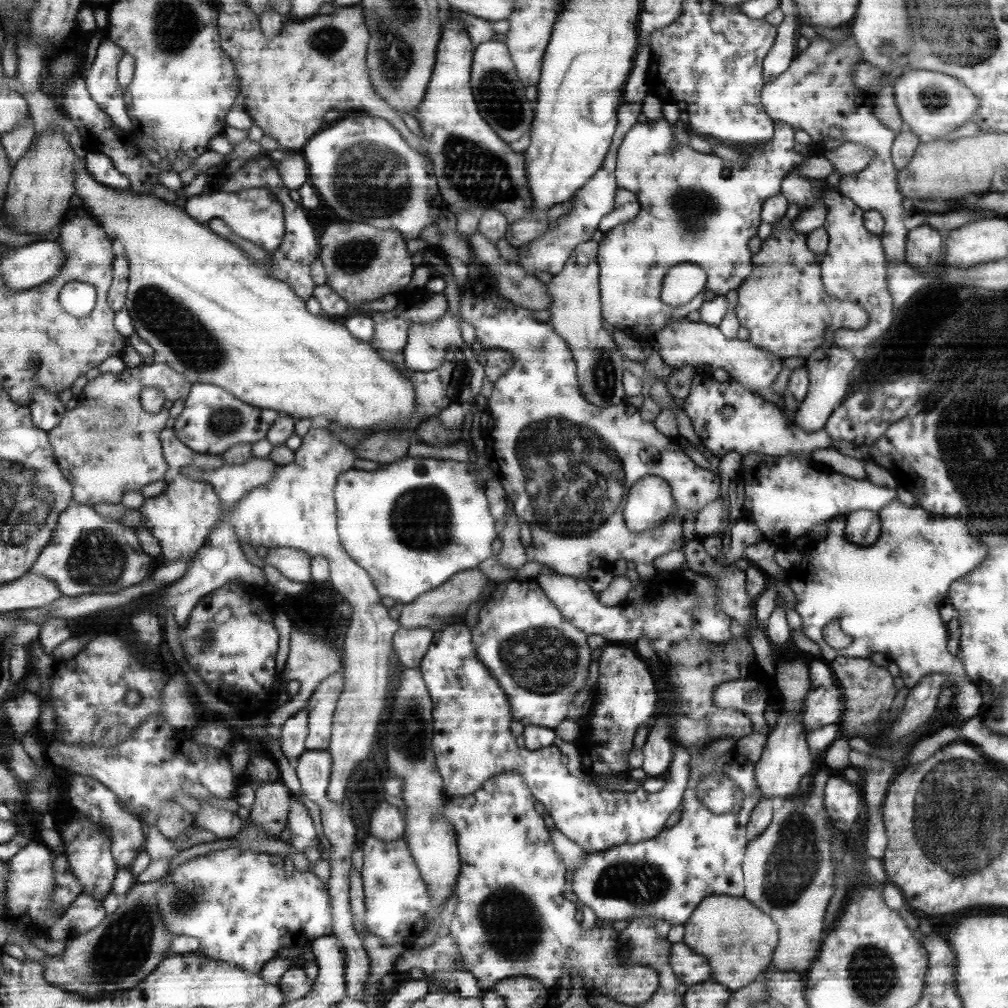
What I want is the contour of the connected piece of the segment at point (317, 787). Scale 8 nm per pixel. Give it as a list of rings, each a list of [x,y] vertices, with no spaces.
[[[304,751],[298,758],[298,766],[295,768],[302,794],[318,805],[322,805],[327,799],[332,757],[326,751]]]

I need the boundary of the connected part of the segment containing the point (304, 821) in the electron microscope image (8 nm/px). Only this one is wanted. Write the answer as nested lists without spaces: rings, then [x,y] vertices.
[[[292,796],[291,799],[291,810],[287,820],[287,827],[291,831],[293,847],[298,852],[303,852],[306,847],[320,845],[318,832],[316,832],[314,823],[312,823],[312,817],[310,817],[308,809],[297,796]]]

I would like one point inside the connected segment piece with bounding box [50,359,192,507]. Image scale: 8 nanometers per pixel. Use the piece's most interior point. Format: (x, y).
(110, 444)

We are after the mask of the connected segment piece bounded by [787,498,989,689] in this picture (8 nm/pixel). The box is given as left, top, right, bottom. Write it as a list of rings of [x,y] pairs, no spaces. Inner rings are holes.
[[[898,498],[882,508],[878,516],[882,524],[882,536],[870,548],[860,548],[854,544],[848,548],[848,542],[844,540],[846,518],[838,515],[829,522],[828,536],[814,548],[814,554],[810,552],[808,556],[806,552],[800,560],[802,564],[789,571],[787,583],[796,598],[795,609],[803,622],[802,633],[821,650],[820,660],[825,662],[843,656],[870,659],[873,654],[888,654],[890,662],[899,666],[899,677],[909,689],[932,673],[945,673],[946,676],[953,674],[962,680],[971,681],[958,654],[952,656],[948,652],[948,630],[944,621],[940,620],[940,606],[946,600],[946,594],[950,594],[951,583],[979,568],[989,548],[972,536],[968,526],[958,518],[940,518],[917,506],[906,508]],[[834,612],[844,634],[856,638],[843,649],[830,647],[822,633],[824,626],[834,620]]]

